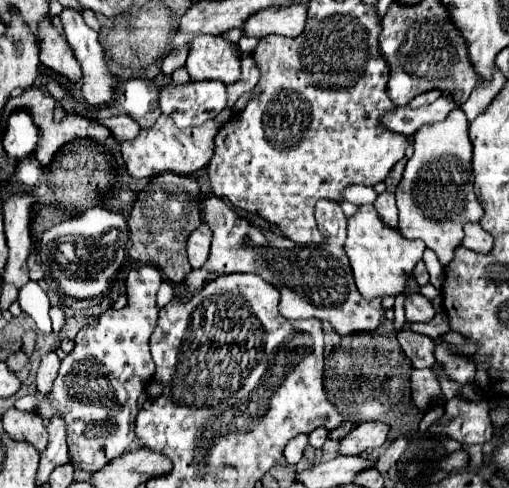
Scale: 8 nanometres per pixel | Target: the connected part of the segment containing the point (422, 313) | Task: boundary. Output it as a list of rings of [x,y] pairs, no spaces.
[[[411,293],[405,297],[405,317],[409,323],[427,323],[435,317],[435,309],[429,299],[421,293]]]

